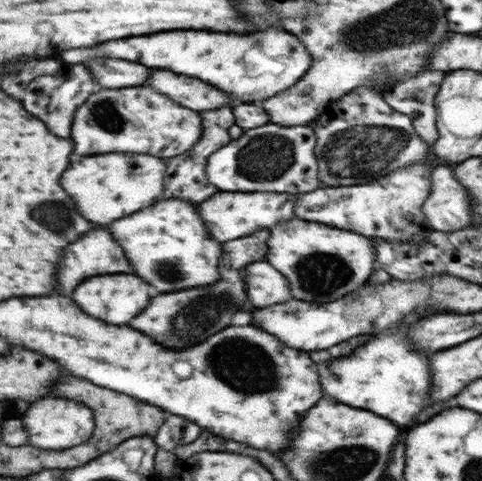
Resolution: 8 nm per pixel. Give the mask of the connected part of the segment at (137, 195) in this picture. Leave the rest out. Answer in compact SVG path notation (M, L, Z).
M106 153L84 157L82 161L74 161L72 169L64 173L64 189L72 193L72 199L88 221L108 225L162 199L166 192L166 165L166 161L152 154Z

